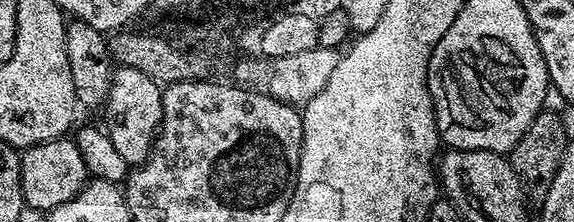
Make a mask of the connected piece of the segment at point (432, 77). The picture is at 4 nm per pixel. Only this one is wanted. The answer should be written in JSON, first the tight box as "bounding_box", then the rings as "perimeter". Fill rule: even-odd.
{"bounding_box":[429,20,551,155],"perimeter":[[[465,20],[451,23],[429,60],[429,94],[433,97],[437,132],[449,149],[482,149],[505,155],[516,147],[523,131],[546,108],[545,96],[551,93],[547,63],[543,63],[543,51],[539,51],[529,21]]]}

